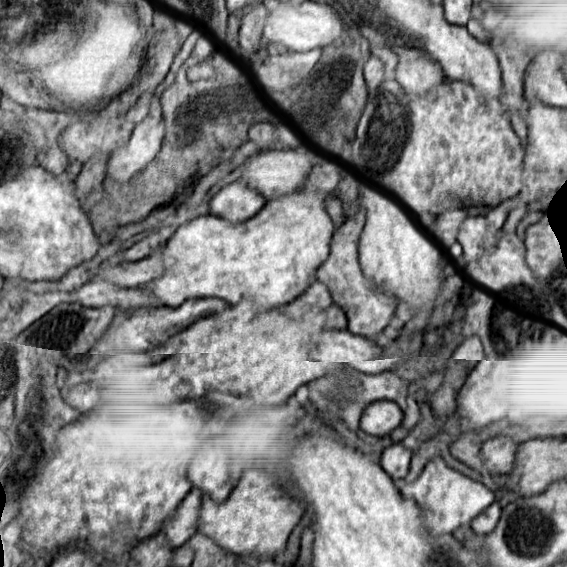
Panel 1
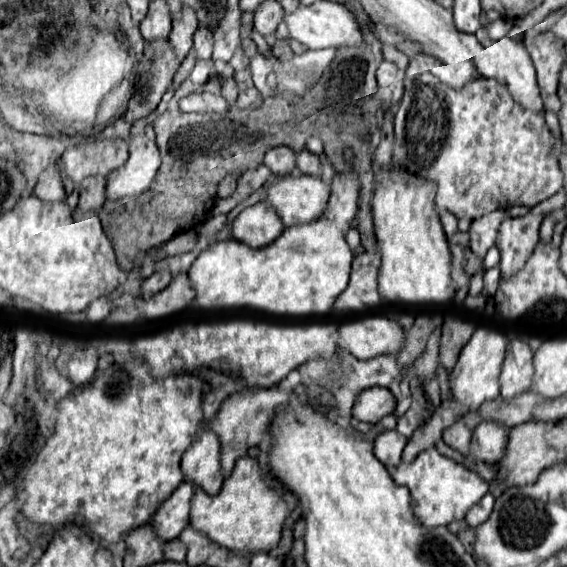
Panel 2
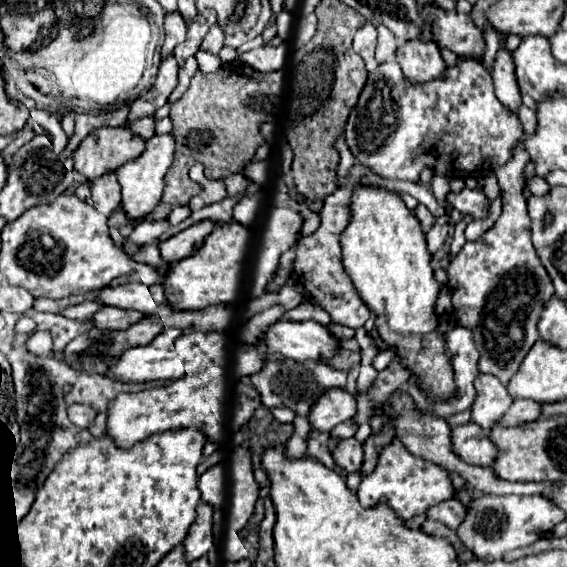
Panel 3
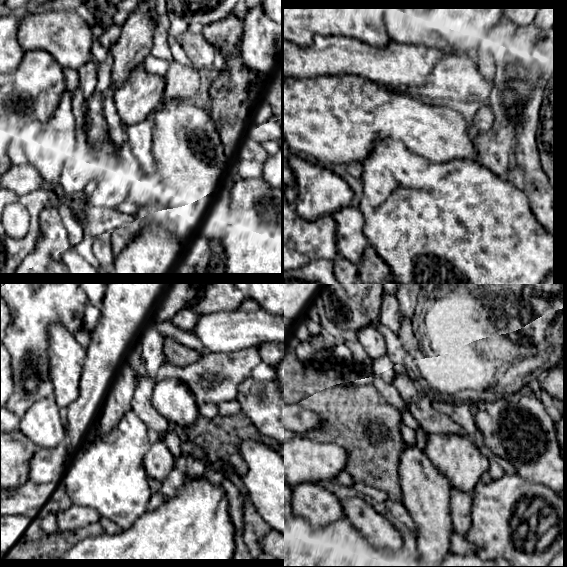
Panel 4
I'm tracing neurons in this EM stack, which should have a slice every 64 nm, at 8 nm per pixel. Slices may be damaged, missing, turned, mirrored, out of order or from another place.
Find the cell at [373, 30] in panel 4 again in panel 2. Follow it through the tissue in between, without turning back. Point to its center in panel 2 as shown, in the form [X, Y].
[294, 283]

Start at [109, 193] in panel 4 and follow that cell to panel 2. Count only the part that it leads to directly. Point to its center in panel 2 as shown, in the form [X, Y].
[519, 237]

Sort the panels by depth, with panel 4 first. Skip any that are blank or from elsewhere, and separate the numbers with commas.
4, 3, 1, 2

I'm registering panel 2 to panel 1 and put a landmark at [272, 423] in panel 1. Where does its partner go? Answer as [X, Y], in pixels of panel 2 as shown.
[264, 408]

